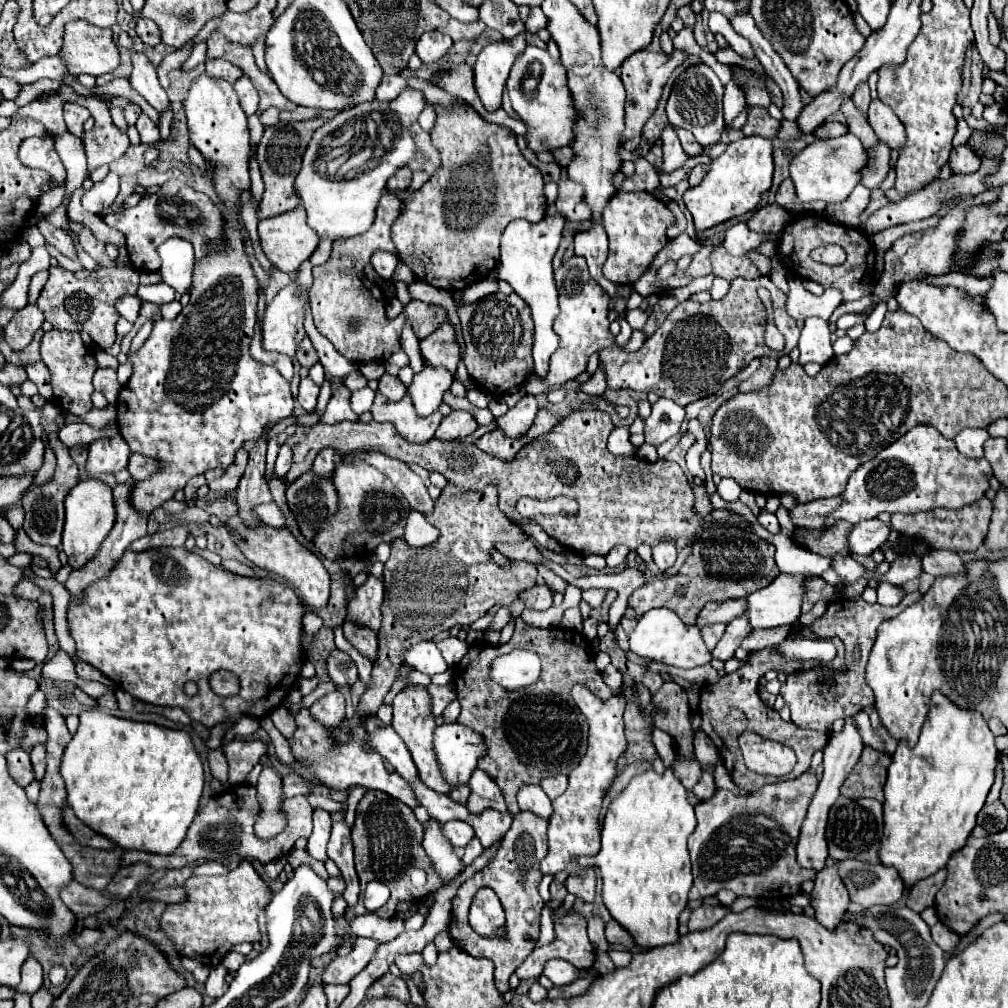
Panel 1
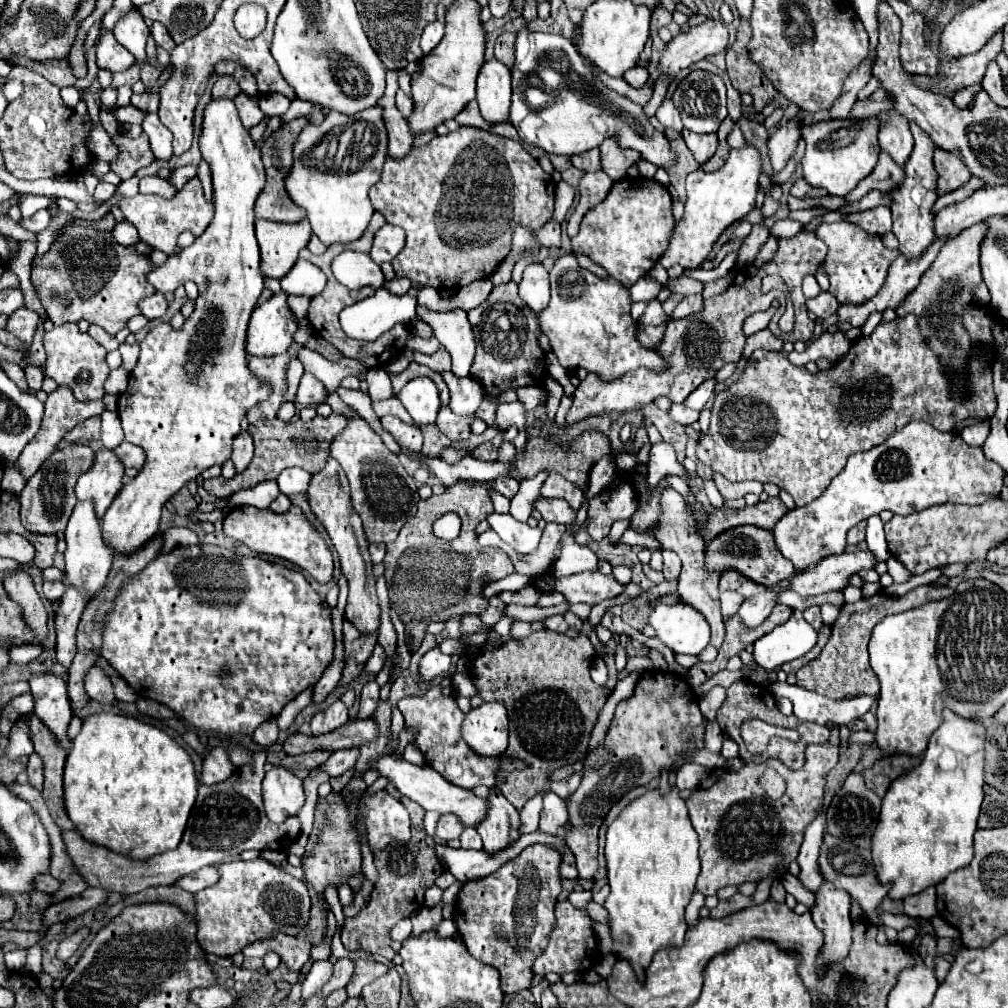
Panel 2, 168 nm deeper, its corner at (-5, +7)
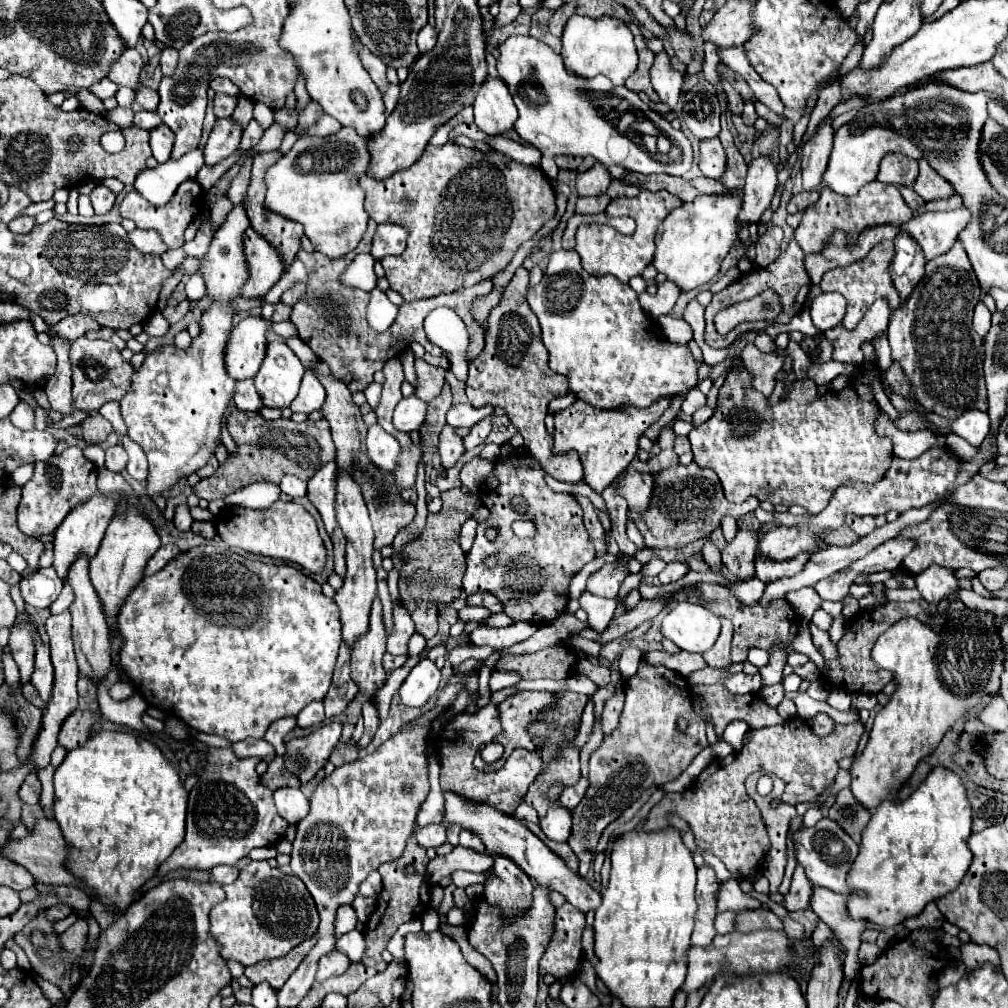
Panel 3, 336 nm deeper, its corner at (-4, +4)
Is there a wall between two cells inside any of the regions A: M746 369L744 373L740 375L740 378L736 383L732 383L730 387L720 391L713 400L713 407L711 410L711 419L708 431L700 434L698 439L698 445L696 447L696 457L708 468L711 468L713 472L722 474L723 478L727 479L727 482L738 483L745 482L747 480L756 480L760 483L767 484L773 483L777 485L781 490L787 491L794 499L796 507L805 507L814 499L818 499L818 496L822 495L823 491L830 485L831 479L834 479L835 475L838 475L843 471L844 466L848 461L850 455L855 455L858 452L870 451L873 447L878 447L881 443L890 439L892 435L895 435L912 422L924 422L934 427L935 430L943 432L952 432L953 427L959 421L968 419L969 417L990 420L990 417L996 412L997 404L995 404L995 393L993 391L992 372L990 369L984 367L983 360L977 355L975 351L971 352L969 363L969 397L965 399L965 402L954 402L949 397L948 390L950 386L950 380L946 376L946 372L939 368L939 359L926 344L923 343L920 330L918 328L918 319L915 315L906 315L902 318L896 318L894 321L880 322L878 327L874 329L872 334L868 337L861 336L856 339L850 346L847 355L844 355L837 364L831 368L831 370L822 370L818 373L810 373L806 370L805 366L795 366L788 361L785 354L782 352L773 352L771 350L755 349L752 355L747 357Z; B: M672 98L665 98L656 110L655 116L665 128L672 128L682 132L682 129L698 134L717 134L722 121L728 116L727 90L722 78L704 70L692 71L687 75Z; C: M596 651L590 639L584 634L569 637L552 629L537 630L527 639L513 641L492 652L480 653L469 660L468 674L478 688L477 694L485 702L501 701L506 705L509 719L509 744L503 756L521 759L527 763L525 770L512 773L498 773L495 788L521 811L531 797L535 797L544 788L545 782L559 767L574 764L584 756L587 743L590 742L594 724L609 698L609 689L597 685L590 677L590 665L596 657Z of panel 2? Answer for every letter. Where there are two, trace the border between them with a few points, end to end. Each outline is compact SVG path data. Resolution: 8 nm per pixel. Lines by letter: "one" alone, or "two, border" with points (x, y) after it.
A: one
B: two, border (672, 98), (679, 113), (684, 127)
C: one

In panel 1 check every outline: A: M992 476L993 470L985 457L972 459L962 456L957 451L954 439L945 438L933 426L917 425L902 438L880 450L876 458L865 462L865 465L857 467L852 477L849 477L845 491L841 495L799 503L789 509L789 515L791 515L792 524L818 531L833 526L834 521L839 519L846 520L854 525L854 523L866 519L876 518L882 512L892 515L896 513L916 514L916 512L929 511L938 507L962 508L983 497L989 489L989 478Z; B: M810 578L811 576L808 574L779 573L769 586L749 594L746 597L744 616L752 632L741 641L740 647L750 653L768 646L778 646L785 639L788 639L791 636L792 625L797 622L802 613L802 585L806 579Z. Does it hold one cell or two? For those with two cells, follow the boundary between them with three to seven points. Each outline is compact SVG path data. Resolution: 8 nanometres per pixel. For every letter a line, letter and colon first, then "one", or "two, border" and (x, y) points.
A: two, border (840, 495), (840, 505), (824, 521), (822, 529)
B: two, border (791, 626), (777, 625), (771, 628), (752, 630)

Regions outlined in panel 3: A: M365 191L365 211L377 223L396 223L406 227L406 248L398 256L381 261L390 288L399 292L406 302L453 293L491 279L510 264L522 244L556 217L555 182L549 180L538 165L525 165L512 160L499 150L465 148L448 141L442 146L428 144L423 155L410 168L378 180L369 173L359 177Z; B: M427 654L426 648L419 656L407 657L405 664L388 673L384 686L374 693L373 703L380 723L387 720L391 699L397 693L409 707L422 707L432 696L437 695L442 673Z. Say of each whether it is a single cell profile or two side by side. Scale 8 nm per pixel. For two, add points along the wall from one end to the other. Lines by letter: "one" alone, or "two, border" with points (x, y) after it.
A: one
B: two, border (426, 657), (423, 657), (408, 672), (401, 682), (397, 690), (398, 692)

